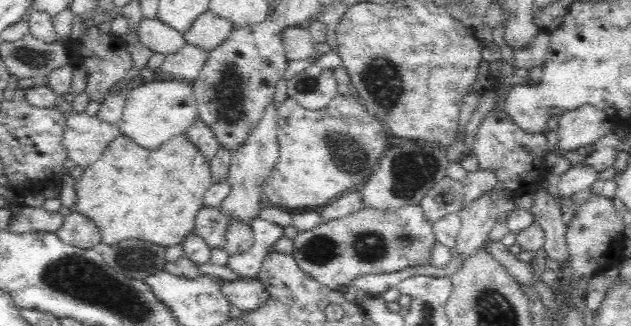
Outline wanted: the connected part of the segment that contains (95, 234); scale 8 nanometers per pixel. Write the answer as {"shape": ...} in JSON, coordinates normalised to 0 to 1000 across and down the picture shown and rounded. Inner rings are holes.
{"shape":[[[119,647],[103,663],[103,687],[89,712],[100,739],[124,752],[125,761],[149,761],[163,736],[160,702],[147,672]]]}

